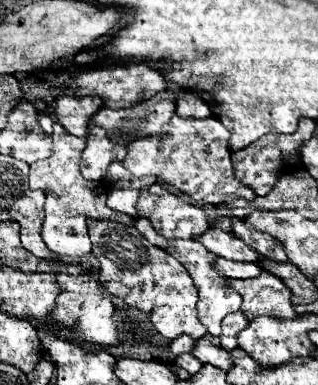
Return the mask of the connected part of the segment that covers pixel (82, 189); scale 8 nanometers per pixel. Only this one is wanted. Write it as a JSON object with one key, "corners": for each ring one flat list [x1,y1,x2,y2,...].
{"corners":[[53,125,53,145,51,157,35,161,29,165,29,185,31,187,49,187,53,195,45,197,45,221,41,227,41,235,45,245,63,259,81,259,91,253,91,241,87,233,87,217,109,221,119,221,123,225,133,225,133,217,113,211,107,207,107,191,97,181,87,181,81,175,79,161,85,149,85,139,75,137,63,129,63,125]]}

